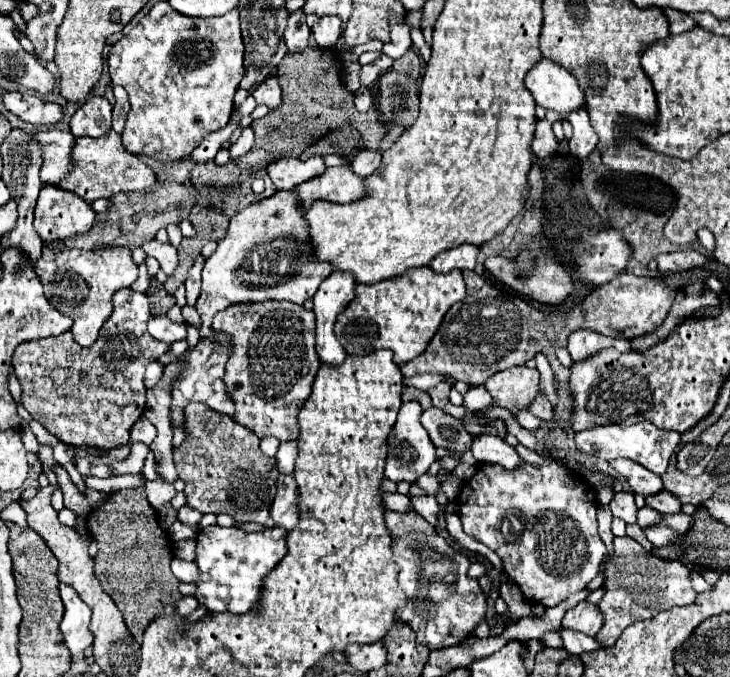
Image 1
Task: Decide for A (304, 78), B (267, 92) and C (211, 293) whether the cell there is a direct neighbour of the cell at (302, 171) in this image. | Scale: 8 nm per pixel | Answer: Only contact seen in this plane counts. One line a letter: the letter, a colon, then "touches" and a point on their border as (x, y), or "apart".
A: touches (282, 158)
B: apart
C: touches (303, 182)

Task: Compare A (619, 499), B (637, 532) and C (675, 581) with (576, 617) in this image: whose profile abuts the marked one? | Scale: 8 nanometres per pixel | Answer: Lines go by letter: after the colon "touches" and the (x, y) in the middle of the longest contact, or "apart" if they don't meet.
A: apart
B: apart
C: touches (602, 617)

